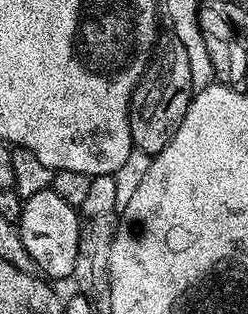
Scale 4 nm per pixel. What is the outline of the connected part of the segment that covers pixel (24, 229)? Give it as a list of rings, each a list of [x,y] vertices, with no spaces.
[[[52,189],[33,193],[33,197],[23,200],[23,212],[17,226],[21,233],[21,241],[25,241],[25,249],[29,249],[29,255],[33,257],[36,268],[48,280],[70,280],[74,276],[81,230],[81,215],[77,208],[69,205],[69,202],[59,197]]]

